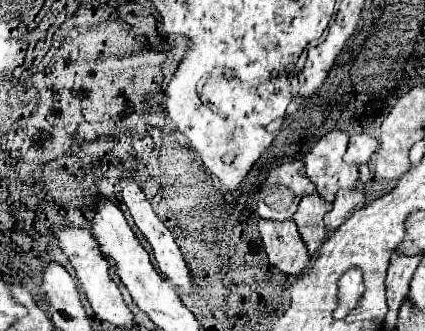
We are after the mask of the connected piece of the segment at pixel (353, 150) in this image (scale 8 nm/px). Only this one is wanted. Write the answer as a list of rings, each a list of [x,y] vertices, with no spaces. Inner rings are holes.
[[[354,134],[350,138],[350,144],[348,144],[348,150],[344,154],[344,160],[350,162],[350,164],[368,164],[374,150],[378,148],[378,142],[376,138],[368,136],[368,134]]]

